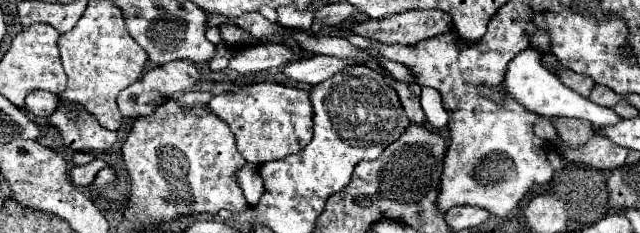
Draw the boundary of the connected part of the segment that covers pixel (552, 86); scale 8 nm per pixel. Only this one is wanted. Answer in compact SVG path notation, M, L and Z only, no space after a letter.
M526 49L522 53L518 53L510 63L508 69L504 73L504 81L502 87L506 93L510 93L524 109L542 115L542 117L556 117L556 115L564 115L564 117L582 117L592 121L594 125L616 125L622 117L612 109L612 107L602 107L592 103L590 99L578 95L576 91L568 89L566 85L560 83L560 79L548 71L542 63L540 63L540 53L536 49Z

